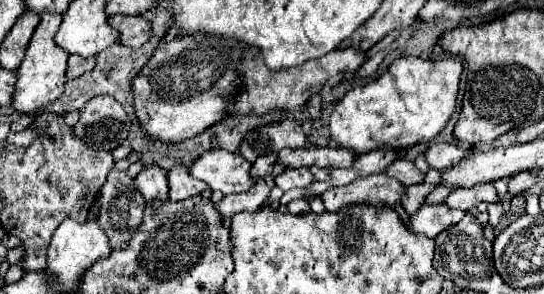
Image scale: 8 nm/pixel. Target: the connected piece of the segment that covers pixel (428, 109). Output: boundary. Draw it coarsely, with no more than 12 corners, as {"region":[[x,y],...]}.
{"region":[[459,59],[393,61],[331,113],[359,153],[431,141],[455,111]]}

